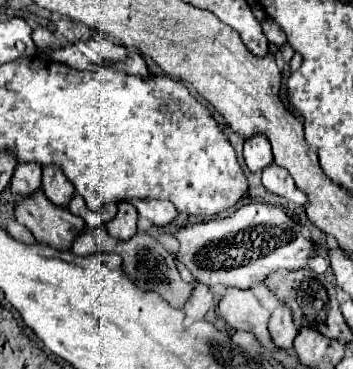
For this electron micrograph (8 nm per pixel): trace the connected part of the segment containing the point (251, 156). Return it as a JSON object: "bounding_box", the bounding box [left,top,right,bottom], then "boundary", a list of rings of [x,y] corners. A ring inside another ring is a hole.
{"bounding_box":[242,134,274,172],"boundary":[[[254,134],[252,138],[246,138],[242,154],[250,172],[260,172],[266,166],[270,166],[270,162],[274,162],[270,142],[264,134]]]}

